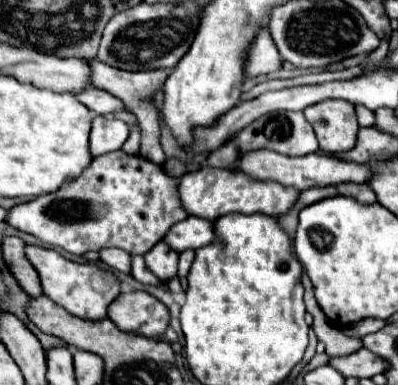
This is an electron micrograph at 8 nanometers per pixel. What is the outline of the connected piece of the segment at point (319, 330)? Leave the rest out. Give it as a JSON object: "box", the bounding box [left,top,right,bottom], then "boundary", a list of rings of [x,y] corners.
{"box":[301,269,362,357],"boundary":[[[303,269],[301,277],[302,285],[304,285],[304,303],[306,311],[312,313],[313,323],[312,329],[318,335],[318,339],[326,345],[326,355],[328,357],[344,357],[350,355],[354,351],[358,351],[362,347],[362,341],[350,335],[344,335],[340,329],[332,329],[332,325],[328,323],[328,317],[320,311],[314,295],[312,295],[312,283]]]}

